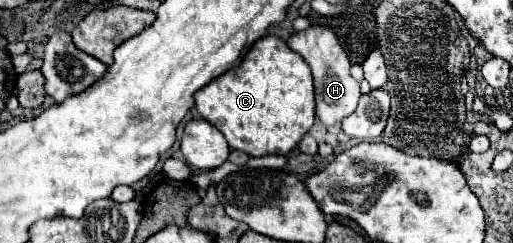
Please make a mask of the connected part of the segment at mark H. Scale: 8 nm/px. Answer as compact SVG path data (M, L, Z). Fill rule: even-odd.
M313 24L311 28L307 28L303 32L291 34L287 44L289 44L291 50L299 52L305 58L305 62L311 66L311 70L313 70L317 118L325 126L333 126L335 122L341 122L345 116L349 116L357 108L361 90L359 90L359 82L349 74L349 68L351 68L349 54L341 46L339 36L333 30L325 28L325 26Z

